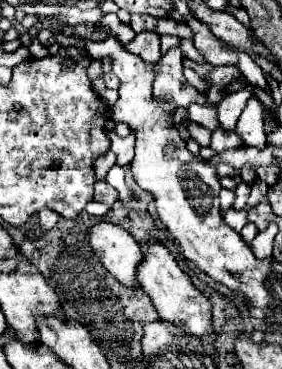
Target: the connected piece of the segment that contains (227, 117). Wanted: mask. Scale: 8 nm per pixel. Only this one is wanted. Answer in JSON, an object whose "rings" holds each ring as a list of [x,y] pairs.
{"rings":[[[248,84],[246,88],[242,88],[242,90],[238,90],[238,92],[230,92],[230,94],[218,104],[218,108],[216,108],[216,110],[218,110],[218,120],[220,120],[220,126],[222,126],[224,130],[234,130],[234,126],[236,126],[236,122],[238,122],[238,118],[240,118],[240,112],[244,110],[248,98],[254,94],[256,88],[258,88],[258,86]]]}

